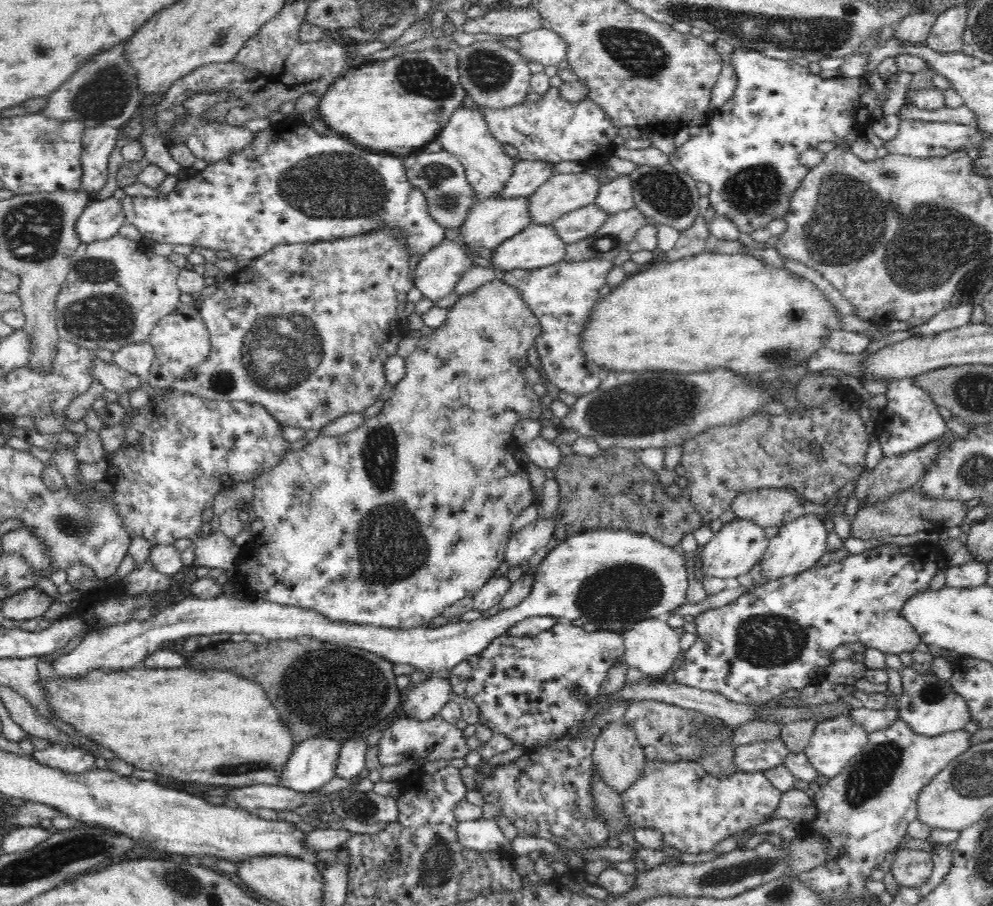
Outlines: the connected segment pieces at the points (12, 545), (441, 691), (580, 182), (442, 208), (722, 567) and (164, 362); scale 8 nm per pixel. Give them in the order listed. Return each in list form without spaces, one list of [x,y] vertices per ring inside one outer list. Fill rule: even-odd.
[[[23,529],[1,536],[1,554],[19,554],[37,570],[45,570],[51,565],[45,555],[45,544]]]
[[[437,674],[417,685],[411,685],[403,694],[402,705],[408,716],[423,721],[438,714],[450,701],[450,691],[452,691],[450,681]]]
[[[586,170],[581,173],[550,176],[550,180],[546,180],[534,194],[528,197],[530,199],[530,202],[528,202],[528,211],[530,211],[532,223],[552,225],[555,220],[568,214],[568,212],[594,204],[600,186],[598,177],[592,175],[592,173],[588,173]]]
[[[422,152],[404,160],[408,181],[426,197],[428,212],[444,228],[460,228],[471,206],[476,202],[475,192],[466,178],[463,164],[451,152]]]
[[[736,517],[732,522],[723,524],[720,532],[702,546],[699,559],[700,570],[702,570],[702,574],[716,578],[737,578],[752,570],[760,562],[767,544],[768,537],[766,537],[764,529],[750,520]]]
[[[179,303],[174,312],[158,320],[148,338],[154,347],[155,357],[145,378],[154,388],[170,388],[173,382],[186,372],[196,368],[210,354],[210,335],[200,311],[192,304]]]

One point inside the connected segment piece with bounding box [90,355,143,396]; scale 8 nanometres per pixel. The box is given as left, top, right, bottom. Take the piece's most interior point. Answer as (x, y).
(114, 378)

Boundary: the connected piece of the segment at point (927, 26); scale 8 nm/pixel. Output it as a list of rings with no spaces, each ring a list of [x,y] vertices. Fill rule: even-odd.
[[[916,10],[894,28],[894,37],[908,44],[924,44],[940,14],[939,10]]]

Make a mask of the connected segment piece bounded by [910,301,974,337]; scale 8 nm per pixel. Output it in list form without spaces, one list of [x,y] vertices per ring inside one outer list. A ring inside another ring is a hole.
[[[973,302],[968,304],[960,304],[956,307],[950,307],[938,312],[922,326],[914,326],[910,329],[913,331],[913,336],[930,336],[931,334],[938,334],[939,332],[946,332],[953,328],[960,328],[961,326],[970,324],[972,320]]]

